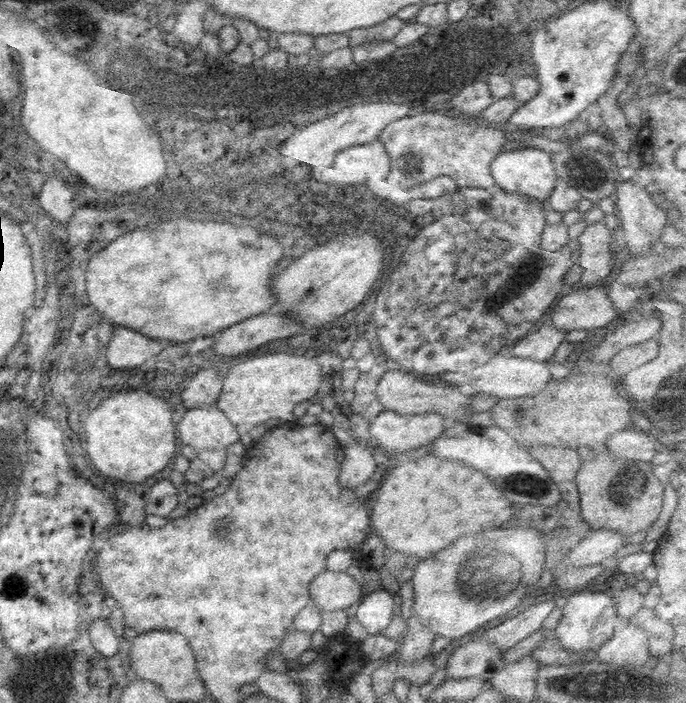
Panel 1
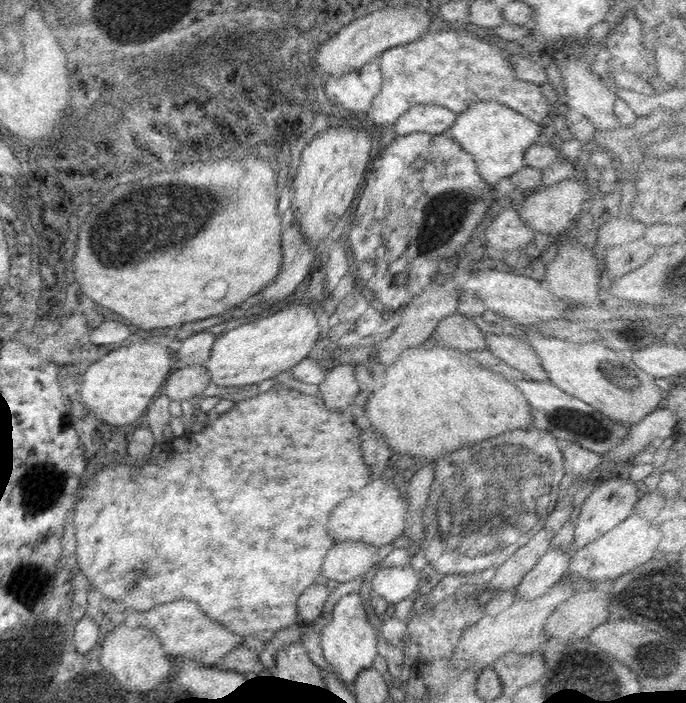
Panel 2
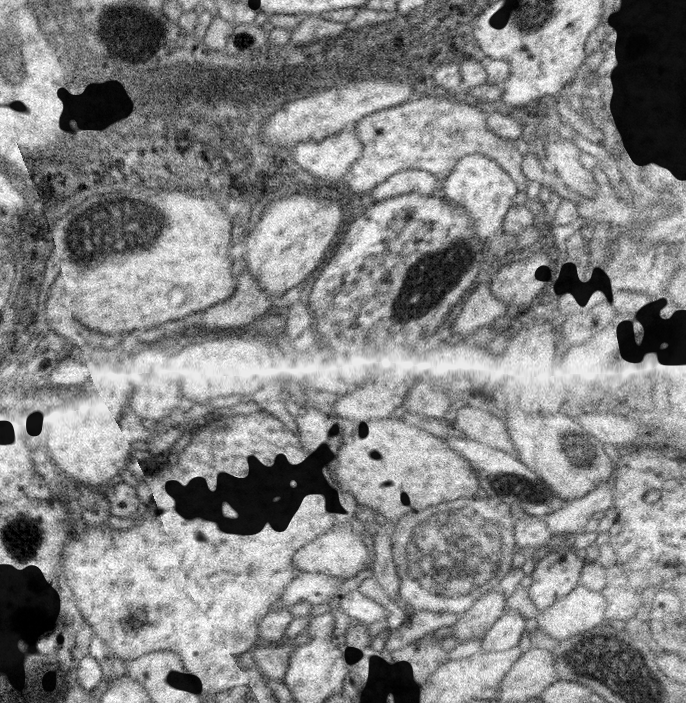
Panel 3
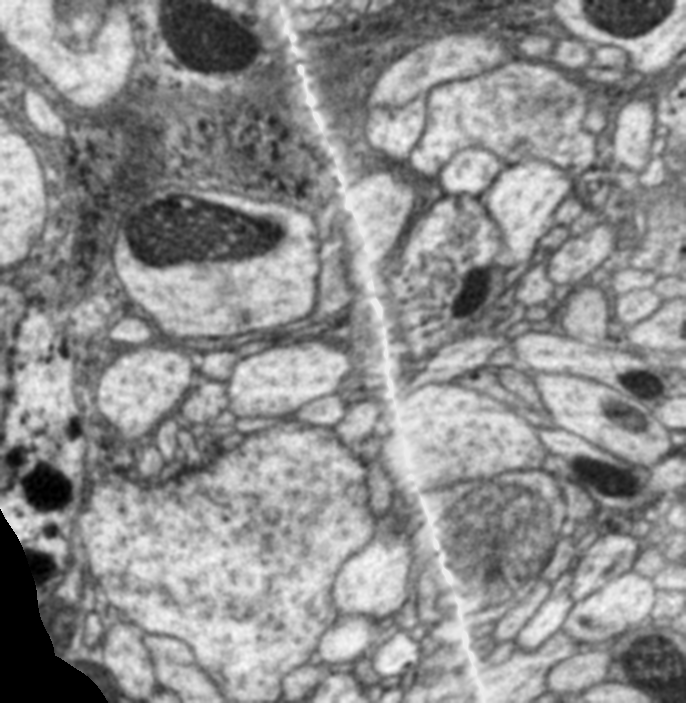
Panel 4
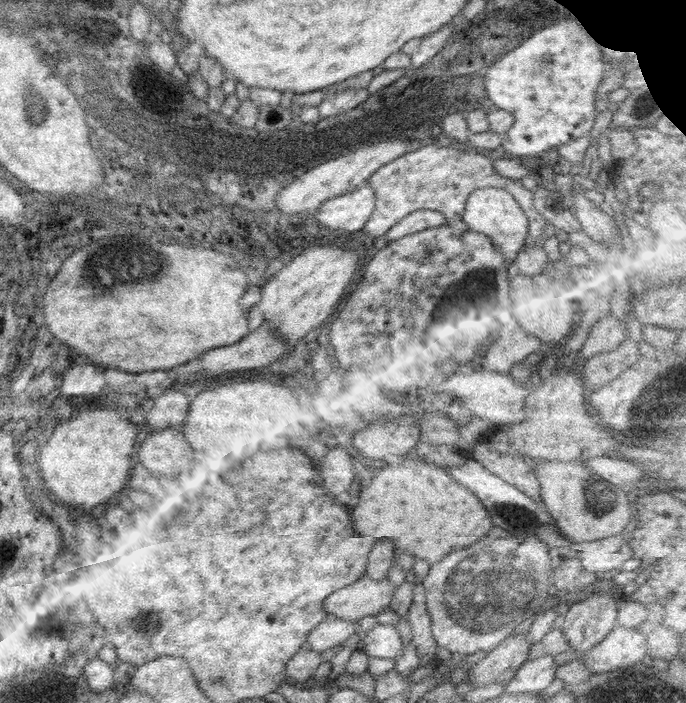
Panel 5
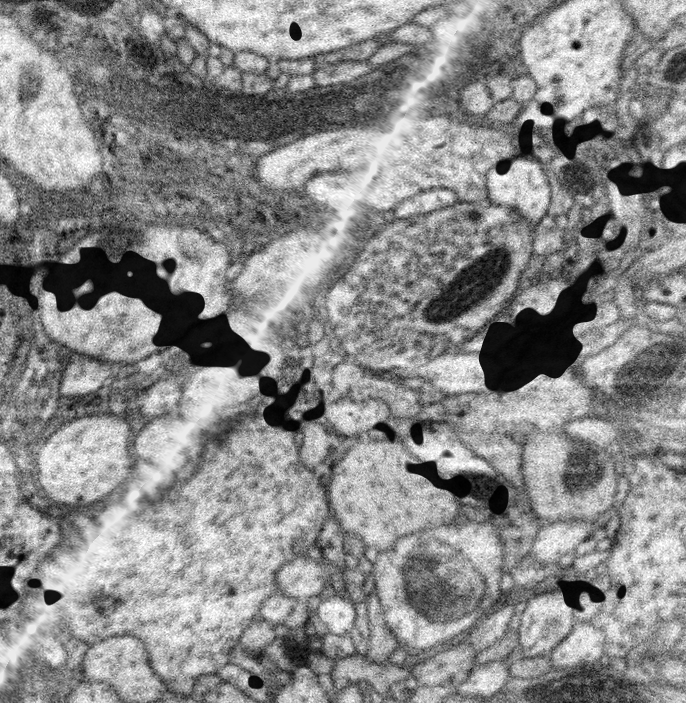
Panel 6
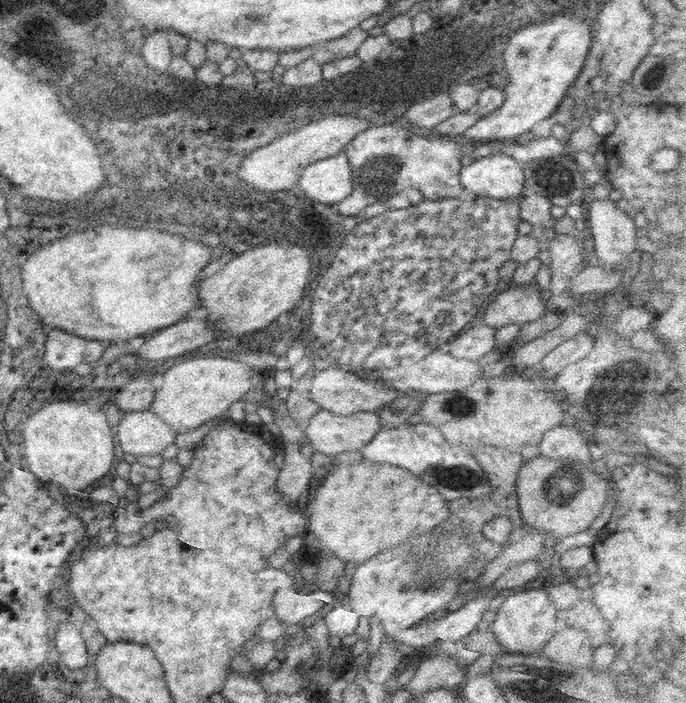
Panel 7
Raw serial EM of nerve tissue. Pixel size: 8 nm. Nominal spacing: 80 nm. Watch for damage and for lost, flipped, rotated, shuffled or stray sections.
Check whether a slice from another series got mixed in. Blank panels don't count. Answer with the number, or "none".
none

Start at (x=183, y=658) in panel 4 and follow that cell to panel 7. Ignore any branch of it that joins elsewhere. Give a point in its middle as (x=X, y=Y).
(x=129, y=672)

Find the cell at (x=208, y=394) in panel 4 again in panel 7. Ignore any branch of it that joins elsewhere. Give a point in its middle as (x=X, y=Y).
(x=141, y=433)

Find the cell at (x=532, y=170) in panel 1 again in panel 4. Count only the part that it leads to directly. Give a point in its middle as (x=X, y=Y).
(x=525, y=198)

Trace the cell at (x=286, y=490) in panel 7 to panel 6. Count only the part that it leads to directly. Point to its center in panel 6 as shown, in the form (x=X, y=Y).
(x=315, y=444)

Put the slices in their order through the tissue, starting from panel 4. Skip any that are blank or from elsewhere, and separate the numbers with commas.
4, 2, 3, 5, 6, 1, 7

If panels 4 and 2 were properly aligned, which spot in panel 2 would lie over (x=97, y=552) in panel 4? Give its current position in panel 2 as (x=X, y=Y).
(x=88, y=547)

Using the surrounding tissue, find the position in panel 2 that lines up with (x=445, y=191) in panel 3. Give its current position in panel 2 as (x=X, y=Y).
(x=459, y=128)

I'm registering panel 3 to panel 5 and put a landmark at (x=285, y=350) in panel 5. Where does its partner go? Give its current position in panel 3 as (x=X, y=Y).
(x=261, y=312)

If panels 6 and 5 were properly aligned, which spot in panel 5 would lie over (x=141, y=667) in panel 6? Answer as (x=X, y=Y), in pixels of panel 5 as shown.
(x=186, y=689)

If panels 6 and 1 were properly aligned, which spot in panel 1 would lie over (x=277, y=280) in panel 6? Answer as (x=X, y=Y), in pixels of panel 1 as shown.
(x=329, y=273)

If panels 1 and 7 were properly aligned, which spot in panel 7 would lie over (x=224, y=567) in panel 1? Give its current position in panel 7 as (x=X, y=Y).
(x=192, y=579)

